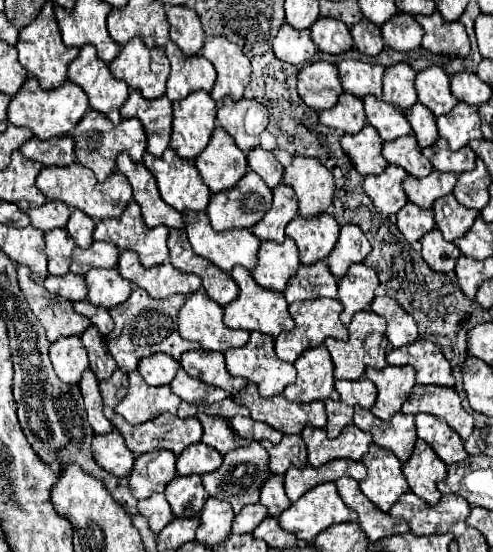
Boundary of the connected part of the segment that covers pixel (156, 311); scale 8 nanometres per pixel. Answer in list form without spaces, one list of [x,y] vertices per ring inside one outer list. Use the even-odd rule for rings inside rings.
[[[134,289],[132,295],[110,309],[110,315],[114,319],[114,331],[106,337],[106,345],[110,355],[116,359],[116,365],[130,373],[136,369],[138,361],[142,357],[148,357],[152,353],[168,353],[176,361],[180,361],[182,353],[186,351],[198,351],[200,345],[194,341],[186,341],[178,333],[178,311],[184,305],[184,295],[170,295],[168,299],[154,299],[144,289]]]

